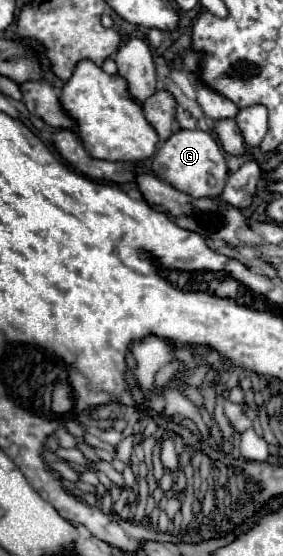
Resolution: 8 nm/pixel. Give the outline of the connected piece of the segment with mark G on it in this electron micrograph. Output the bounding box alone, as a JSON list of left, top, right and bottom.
[153,130,227,198]

